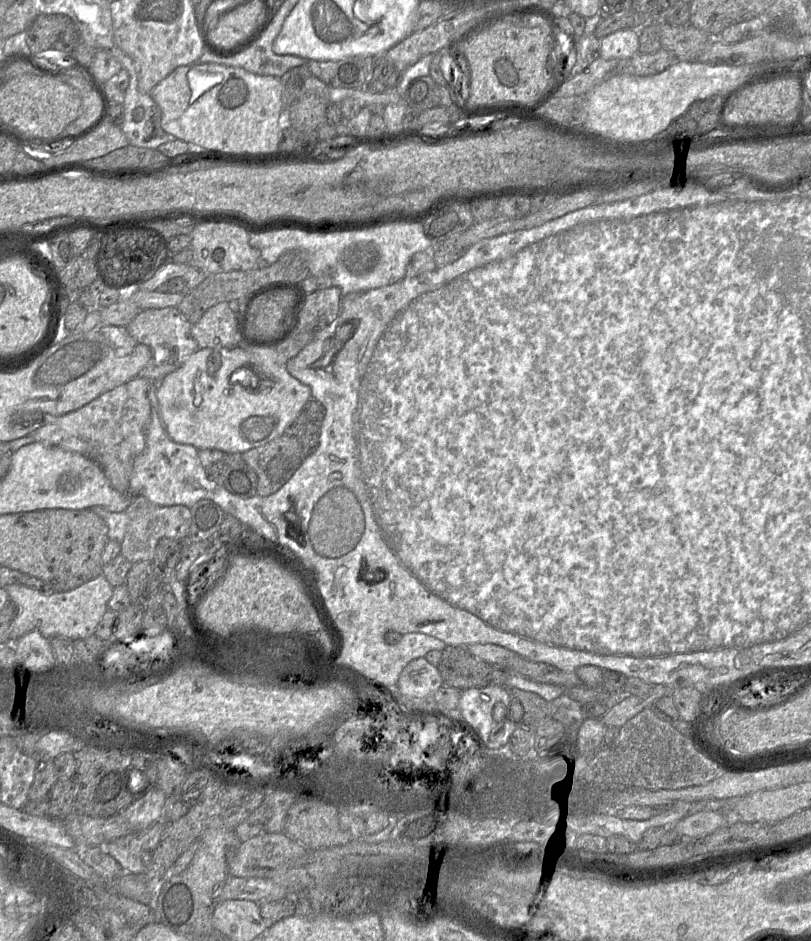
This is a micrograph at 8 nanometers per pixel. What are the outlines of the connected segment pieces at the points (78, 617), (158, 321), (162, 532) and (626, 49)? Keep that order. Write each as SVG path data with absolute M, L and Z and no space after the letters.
M104 575L66 592L41 593L23 584L12 584L5 587L17 614L10 626L10 641L16 641L30 631L38 631L47 639L65 637L71 640L88 638L94 635L103 615L108 610L108 602L114 587Z
M176 307L145 309L141 311L127 326L129 334L139 344L152 349L152 358L139 372L137 377L159 383L167 374L178 369L186 359L199 348L191 334L192 325Z
M143 496L132 497L132 502L125 510L130 518L129 527L121 541L120 554L131 564L140 561L151 561L157 543L162 538L182 540L189 534L191 524L190 508L177 506L159 506Z
M621 29L600 39L600 58L628 59L638 52L638 29Z

